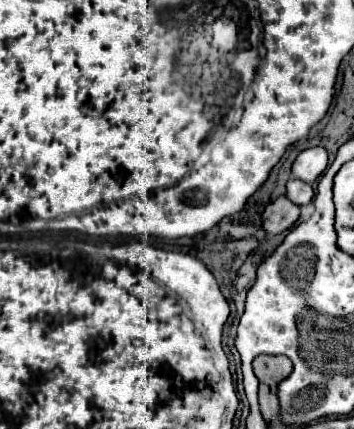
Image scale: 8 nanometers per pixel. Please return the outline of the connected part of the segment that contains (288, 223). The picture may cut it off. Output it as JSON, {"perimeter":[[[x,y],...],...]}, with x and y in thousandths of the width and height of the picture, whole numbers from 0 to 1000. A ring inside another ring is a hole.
{"perimeter":[[[791,457],[785,466],[774,466],[768,476],[757,476],[740,494],[740,531],[751,536],[751,545],[797,545],[802,536],[825,531],[831,517],[847,503],[847,485],[836,476],[825,476],[814,462]]]}

